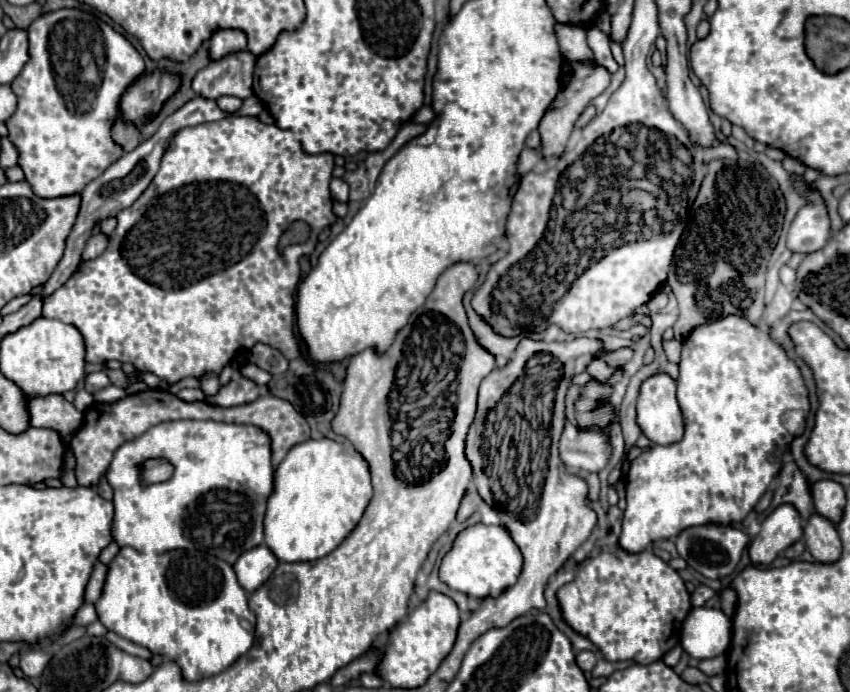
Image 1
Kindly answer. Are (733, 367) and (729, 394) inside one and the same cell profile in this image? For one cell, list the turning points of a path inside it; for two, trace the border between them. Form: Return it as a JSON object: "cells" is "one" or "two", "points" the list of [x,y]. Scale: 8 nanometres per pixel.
{"cells":"one","points":[[740,382]]}

